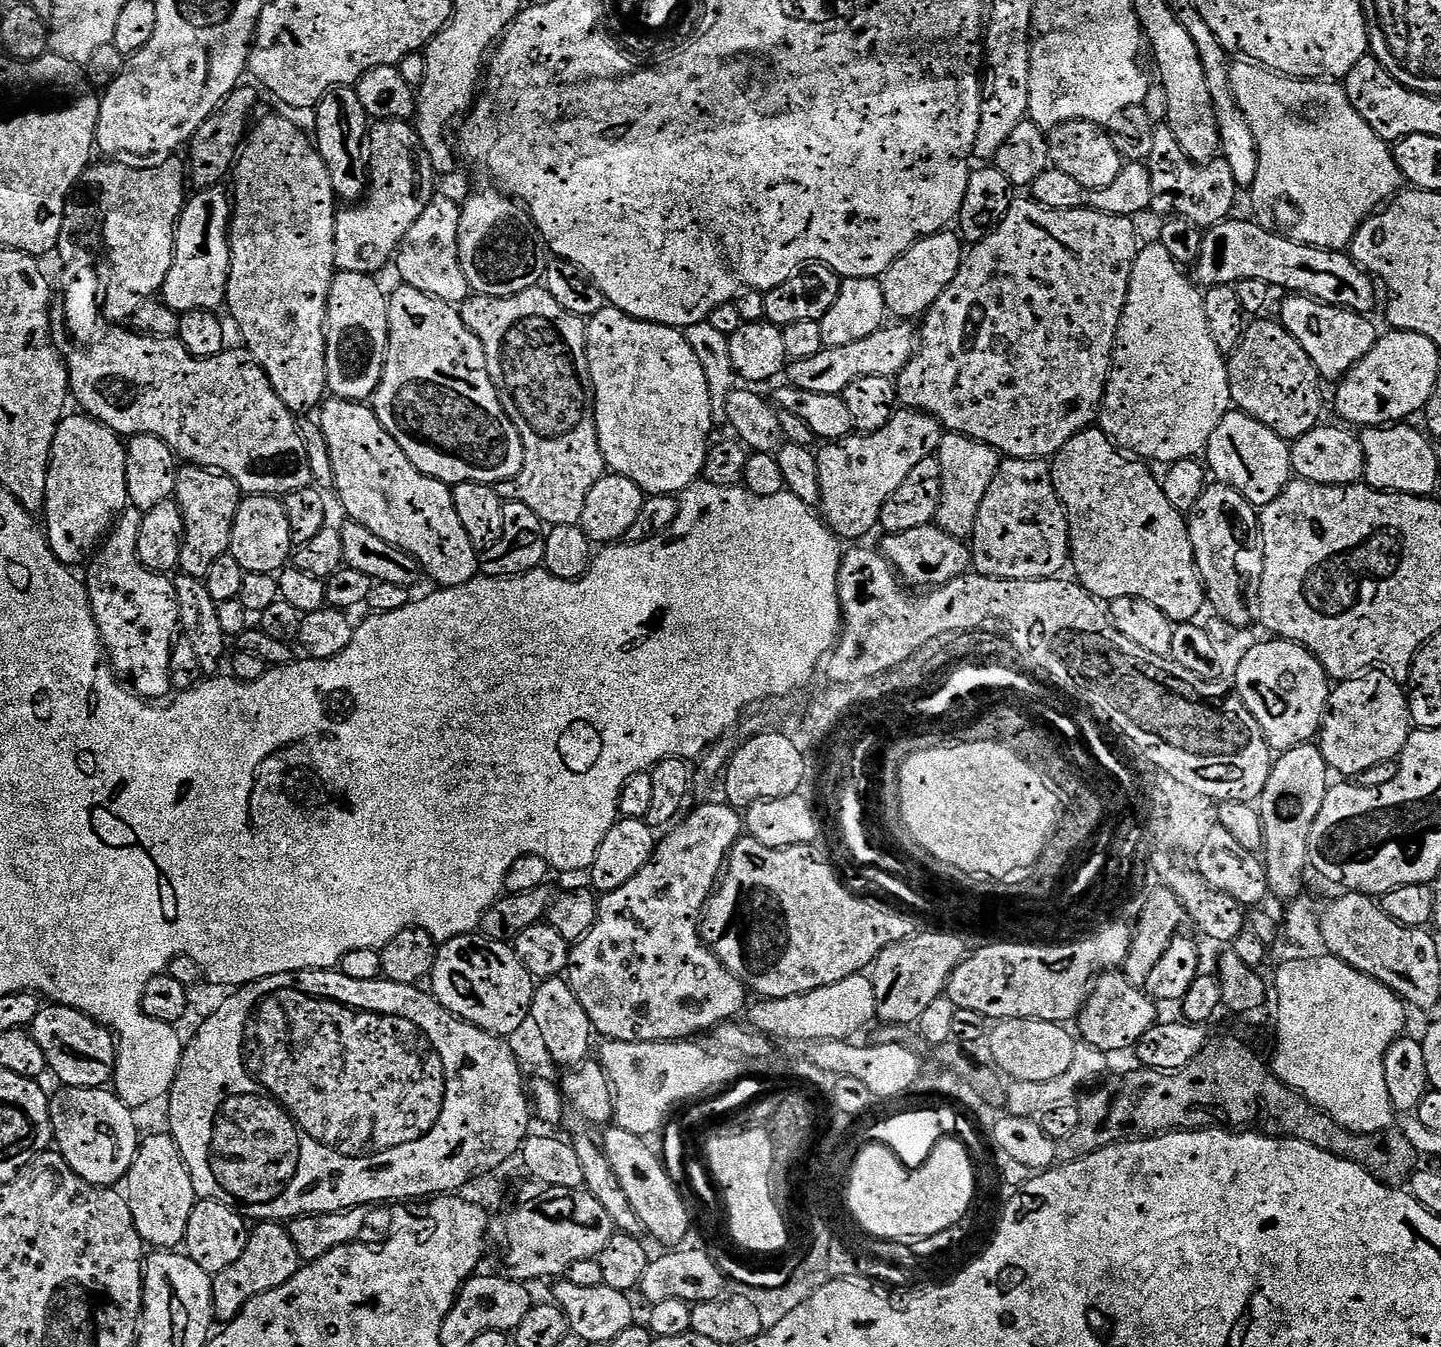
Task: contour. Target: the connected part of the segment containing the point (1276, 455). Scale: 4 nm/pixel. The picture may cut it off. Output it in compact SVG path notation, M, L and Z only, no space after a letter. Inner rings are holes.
M1229 410L1218 422L1214 434L1210 434L1207 456L1207 467L1216 471L1215 479L1240 492L1257 510L1274 502L1294 476L1289 441L1239 410Z

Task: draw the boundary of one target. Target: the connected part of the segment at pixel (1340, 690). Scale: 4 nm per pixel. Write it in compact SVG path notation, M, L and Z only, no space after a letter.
M1368 671L1366 680L1355 684L1343 681L1331 689L1328 711L1320 722L1318 745L1333 773L1356 778L1359 772L1368 772L1394 759L1407 746L1411 732L1414 725L1405 689L1396 680L1390 682Z

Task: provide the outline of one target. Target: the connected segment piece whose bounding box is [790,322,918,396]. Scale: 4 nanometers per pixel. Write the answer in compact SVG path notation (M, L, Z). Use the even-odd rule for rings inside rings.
M908 322L893 324L893 328L877 328L874 334L860 342L850 342L850 346L825 347L818 354L814 354L814 358L795 361L791 365L791 387L822 396L840 396L852 382L860 378L870 378L871 375L899 377L900 371L916 355L918 332L915 327L912 329L913 325Z

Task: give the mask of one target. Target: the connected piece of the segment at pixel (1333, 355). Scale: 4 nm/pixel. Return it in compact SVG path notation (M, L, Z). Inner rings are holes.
M1288 294L1280 304L1279 323L1306 350L1321 377L1343 377L1344 373L1365 356L1376 345L1378 331L1367 319L1367 315L1353 312L1350 308L1337 308L1334 304L1324 304L1310 296Z

